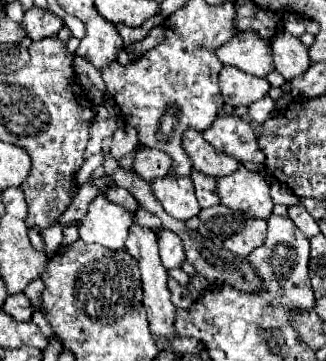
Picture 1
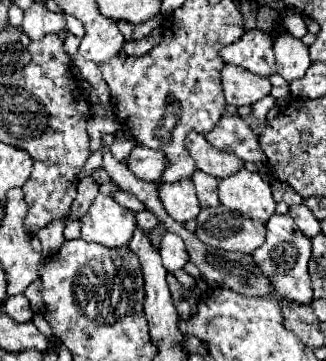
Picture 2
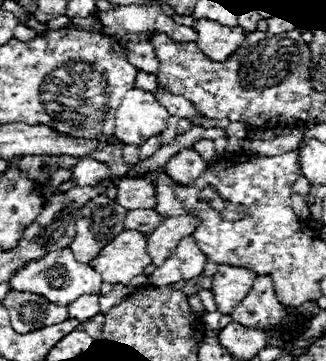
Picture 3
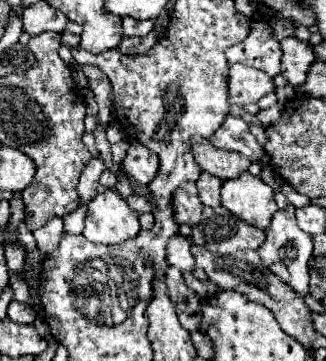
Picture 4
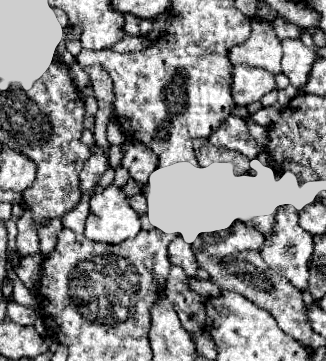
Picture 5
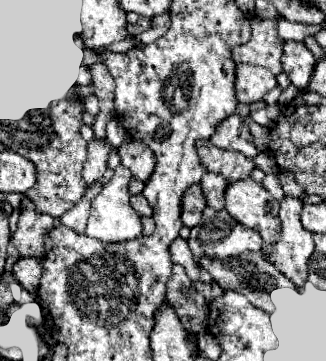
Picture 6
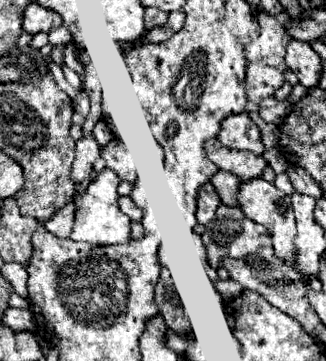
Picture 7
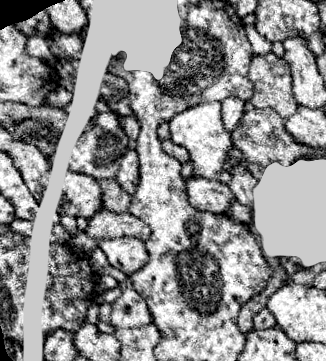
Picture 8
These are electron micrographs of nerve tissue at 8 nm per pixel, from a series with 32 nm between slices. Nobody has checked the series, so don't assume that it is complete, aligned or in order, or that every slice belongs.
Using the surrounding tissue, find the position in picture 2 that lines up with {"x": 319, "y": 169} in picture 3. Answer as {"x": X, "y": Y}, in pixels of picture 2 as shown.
{"x": 107, "y": 35}

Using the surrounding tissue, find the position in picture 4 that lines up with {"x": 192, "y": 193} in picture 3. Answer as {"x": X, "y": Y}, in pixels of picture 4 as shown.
{"x": 166, "y": 149}

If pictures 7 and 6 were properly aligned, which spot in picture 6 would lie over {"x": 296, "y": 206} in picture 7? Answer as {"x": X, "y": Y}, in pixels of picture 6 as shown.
{"x": 285, "y": 209}

